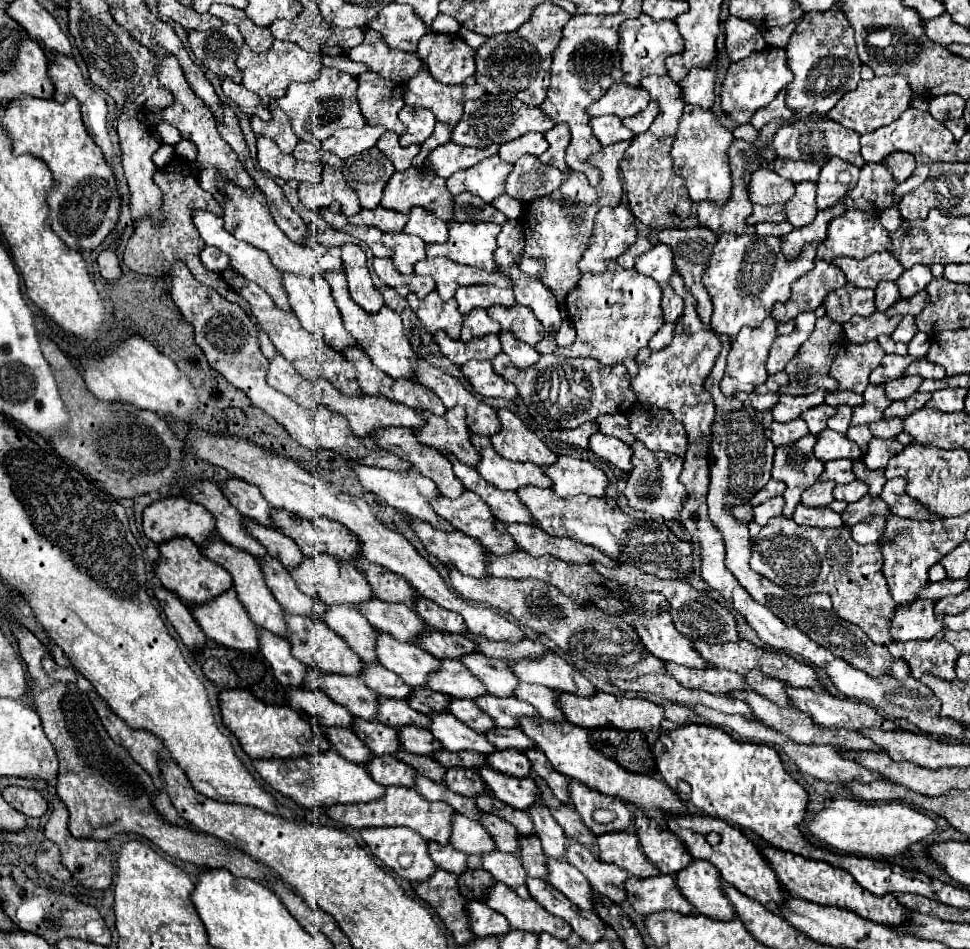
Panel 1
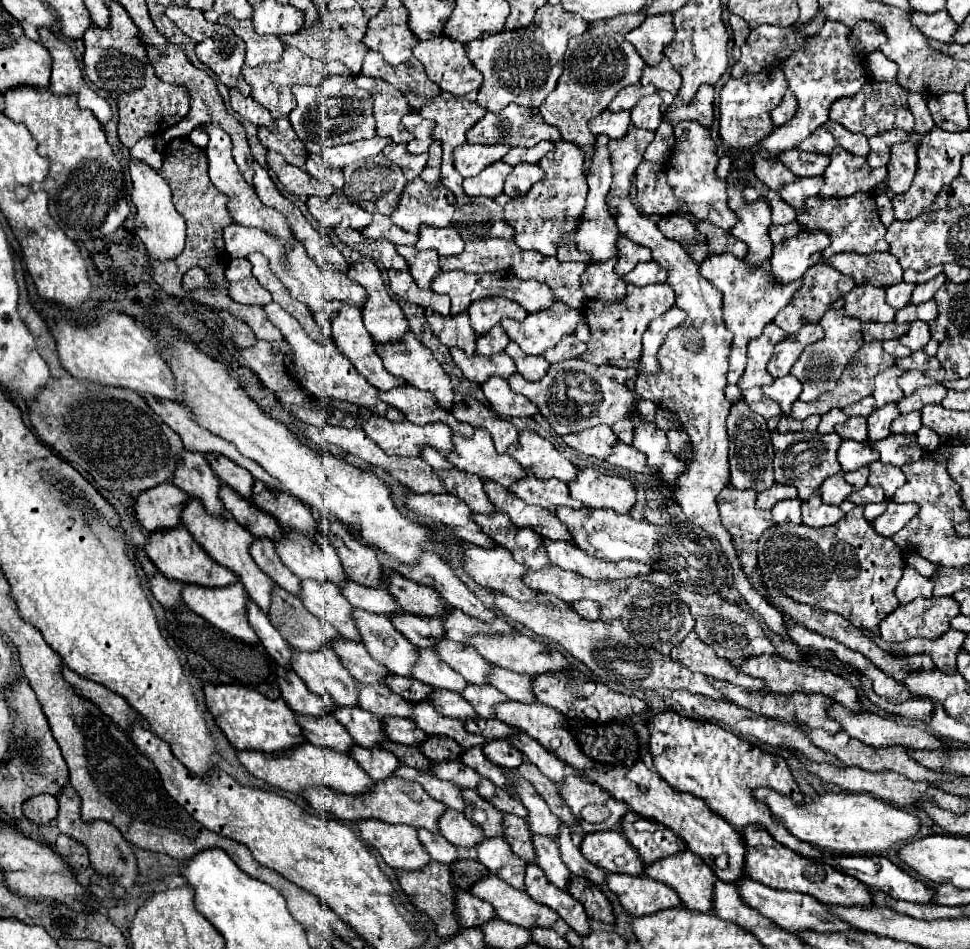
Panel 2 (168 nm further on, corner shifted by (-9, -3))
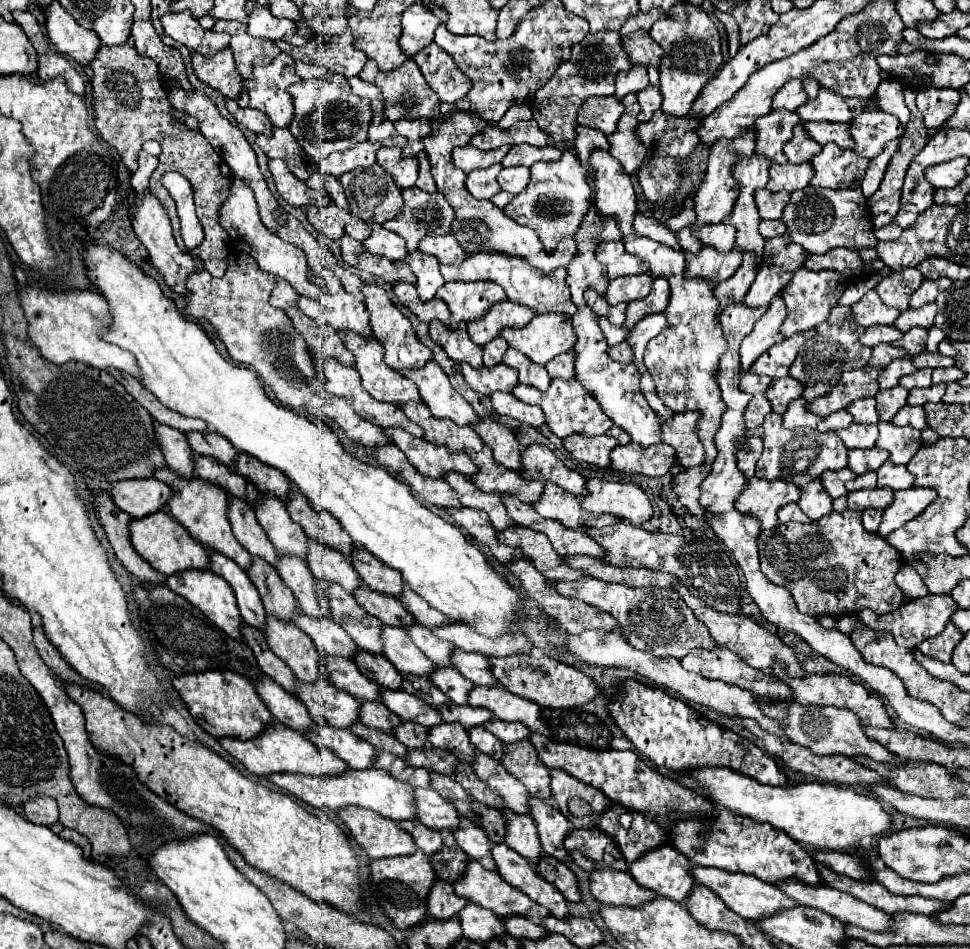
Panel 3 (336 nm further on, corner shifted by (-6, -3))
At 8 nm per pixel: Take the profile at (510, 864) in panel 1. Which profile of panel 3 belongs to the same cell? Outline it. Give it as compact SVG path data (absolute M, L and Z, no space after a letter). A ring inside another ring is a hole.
M460 818L460 826L458 830L450 830L456 838L456 844L474 860L478 860L484 868L488 870L496 870L494 858L490 854L492 850L492 842L488 840L486 832L480 830L478 824L474 824L470 818Z

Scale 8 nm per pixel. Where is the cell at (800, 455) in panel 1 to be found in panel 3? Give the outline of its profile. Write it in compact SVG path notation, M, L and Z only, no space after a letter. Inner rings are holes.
M770 414L766 416L764 424L764 452L756 464L756 476L764 480L784 480L792 482L798 488L806 486L810 480L818 478L826 470L840 470L848 464L848 450L844 442L838 438L836 432L818 432L814 428L798 428L798 430L786 430L782 426L782 416L780 414Z

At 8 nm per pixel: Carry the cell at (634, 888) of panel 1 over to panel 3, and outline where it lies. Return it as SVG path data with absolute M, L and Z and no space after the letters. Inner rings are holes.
M612 868L590 872L590 892L602 904L614 906L640 906L648 900L654 900L652 890L642 888L630 872L618 872Z

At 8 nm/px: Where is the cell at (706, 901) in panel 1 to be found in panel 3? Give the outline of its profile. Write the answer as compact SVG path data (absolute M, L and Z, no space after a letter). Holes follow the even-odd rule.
M670 844L658 846L658 850L648 850L638 862L630 864L630 872L642 888L674 902L682 902L690 894L694 880L688 874L688 868L690 860Z

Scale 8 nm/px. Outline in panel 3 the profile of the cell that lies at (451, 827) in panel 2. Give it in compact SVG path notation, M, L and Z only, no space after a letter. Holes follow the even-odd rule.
M414 788L414 802L416 802L418 822L422 822L424 826L430 826L434 830L458 826L458 820L460 820L458 812L436 790Z

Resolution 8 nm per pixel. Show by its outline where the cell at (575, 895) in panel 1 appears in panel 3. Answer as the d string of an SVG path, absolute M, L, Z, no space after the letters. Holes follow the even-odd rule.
M502 810L506 818L506 844L522 854L528 862L538 864L544 856L542 844L536 834L536 826L528 814L514 814L512 810Z

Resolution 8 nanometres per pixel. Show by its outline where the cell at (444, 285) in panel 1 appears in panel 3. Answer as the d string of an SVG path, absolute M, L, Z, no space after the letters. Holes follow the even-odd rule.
M446 282L436 294L452 312L450 326L482 318L492 304L506 300L506 294L494 282Z

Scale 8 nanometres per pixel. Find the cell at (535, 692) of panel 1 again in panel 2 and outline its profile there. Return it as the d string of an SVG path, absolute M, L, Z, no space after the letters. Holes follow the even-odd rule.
M495 666L493 672L495 676L491 676L491 684L499 688L505 696L509 696L509 700L515 700L515 702L535 702L537 700L533 698L533 680L529 676L513 674L513 672L501 670L499 666Z

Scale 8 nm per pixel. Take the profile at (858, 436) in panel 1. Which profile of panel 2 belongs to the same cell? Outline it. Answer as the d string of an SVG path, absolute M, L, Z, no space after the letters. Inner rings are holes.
M889 404L889 406L883 406L879 410L875 410L869 418L867 418L867 434L869 434L869 442L879 442L881 438L887 438L891 432L889 432L889 426L891 422L899 416L899 410L897 410L897 404Z

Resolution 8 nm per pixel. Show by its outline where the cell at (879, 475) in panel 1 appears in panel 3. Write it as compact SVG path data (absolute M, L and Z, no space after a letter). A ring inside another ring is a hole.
M886 462L878 468L878 488L902 490L910 488L912 484L914 484L914 474L910 474L906 466L896 466L892 462Z

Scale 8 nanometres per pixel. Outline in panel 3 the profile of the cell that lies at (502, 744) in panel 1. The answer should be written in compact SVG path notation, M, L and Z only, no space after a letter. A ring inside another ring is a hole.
M450 702L450 706L438 706L438 714L442 714L444 722L460 722L466 730L472 726L482 726L494 718L490 714L490 710L474 708L468 704L466 706L454 706L454 702Z

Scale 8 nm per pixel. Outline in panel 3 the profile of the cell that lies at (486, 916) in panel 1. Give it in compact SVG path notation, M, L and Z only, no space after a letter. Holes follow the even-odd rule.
M436 880L426 898L428 914L436 920L448 920L448 918L456 916L458 910L462 910L466 904L468 904L468 900L456 896L456 892L452 890L452 884L444 882L444 880Z

